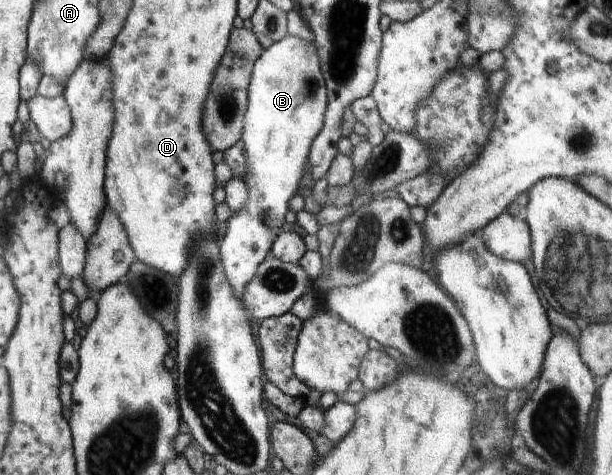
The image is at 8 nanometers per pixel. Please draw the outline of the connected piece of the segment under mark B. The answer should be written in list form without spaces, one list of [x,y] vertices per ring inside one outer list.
[[[286,34],[280,41],[262,52],[254,62],[248,88],[248,105],[241,135],[247,159],[248,175],[245,181],[249,191],[246,207],[228,218],[226,235],[220,239],[219,254],[225,274],[241,301],[246,284],[257,272],[261,261],[269,254],[280,228],[286,222],[289,201],[307,180],[309,151],[314,138],[321,132],[327,108],[327,87],[321,72],[317,49],[300,36]]]

